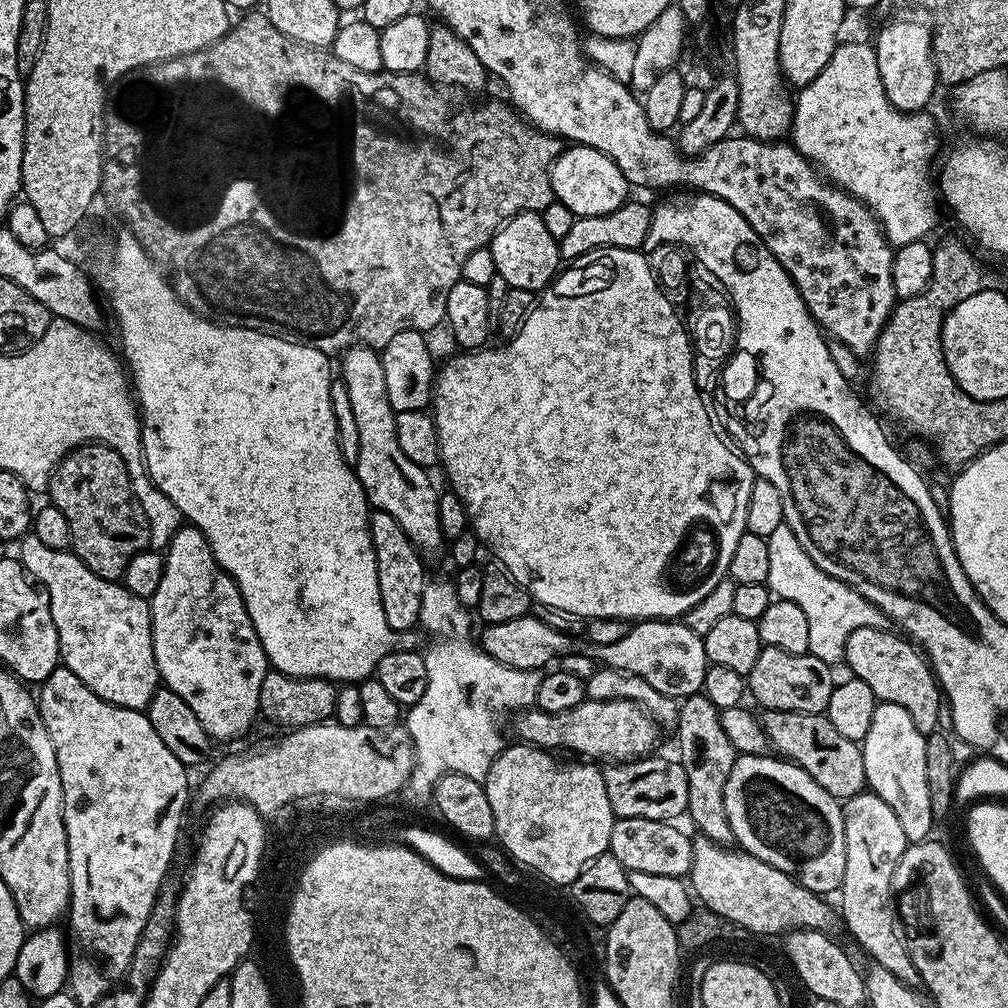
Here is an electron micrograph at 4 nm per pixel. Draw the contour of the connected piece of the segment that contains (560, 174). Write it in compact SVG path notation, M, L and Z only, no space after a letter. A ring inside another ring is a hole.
M568 146L561 151L550 169L552 174L552 194L559 203L567 204L571 212L577 214L595 214L603 212L610 214L628 203L629 195L624 195L626 181L622 170L614 166L606 154L593 148L583 146Z

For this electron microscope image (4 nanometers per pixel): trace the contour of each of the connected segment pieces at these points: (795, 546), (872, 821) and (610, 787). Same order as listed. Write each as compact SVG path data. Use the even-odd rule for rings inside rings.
M782 523L774 534L766 537L770 550L770 574L768 587L779 599L789 600L802 606L802 614L806 614L806 622L810 625L809 653L814 658L833 666L839 665L844 659L846 638L854 634L854 630L863 628L883 628L886 617L858 590L846 586L838 578L826 574L826 570L814 563L810 554L802 550L798 538L794 538L794 530Z
M871 790L860 792L842 808L844 814L844 841L846 842L846 874L838 889L840 904L838 912L842 924L860 943L860 948L869 957L871 963L890 970L898 982L919 989L920 975L908 953L909 945L902 935L898 923L898 913L892 892L892 879L896 876L896 867L900 859L905 859L909 841L902 834L902 825L894 810L882 802Z
M649 754L639 760L626 760L623 762L612 762L603 769L604 781L606 782L606 798L610 798L612 815L616 818L654 818L655 820L667 820L669 822L679 821L679 816L683 817L688 810L688 799L690 798L690 786L686 782L686 770L681 766L679 759L667 760L661 754Z

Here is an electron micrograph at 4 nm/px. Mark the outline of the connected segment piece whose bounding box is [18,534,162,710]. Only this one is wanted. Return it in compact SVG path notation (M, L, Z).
M34 534L21 536L18 547L18 559L23 564L24 571L48 593L50 614L60 635L60 658L63 667L78 674L78 678L82 678L84 685L94 694L98 694L100 700L123 708L147 709L156 689L162 684L154 658L149 601L136 596L123 583L94 574L94 570L84 565L75 552L46 546L46 542L42 542L42 538Z

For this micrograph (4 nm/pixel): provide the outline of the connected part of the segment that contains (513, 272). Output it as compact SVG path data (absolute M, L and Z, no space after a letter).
M519 212L499 228L492 239L496 275L506 278L509 288L539 293L556 279L562 268L560 241L546 230L543 215L538 212Z

